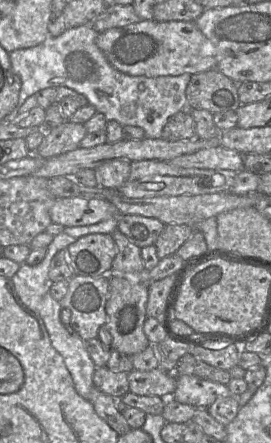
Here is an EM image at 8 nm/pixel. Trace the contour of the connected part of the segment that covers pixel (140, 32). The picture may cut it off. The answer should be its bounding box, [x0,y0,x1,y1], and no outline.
[96,20,216,76]

